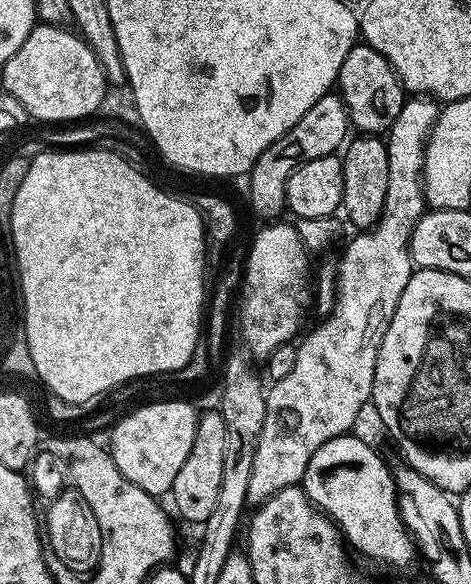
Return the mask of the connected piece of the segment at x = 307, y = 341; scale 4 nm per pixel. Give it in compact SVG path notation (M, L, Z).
M412 96L407 99L402 108L402 112L398 112L398 120L394 120L394 124L386 132L386 145L388 148L388 163L390 164L390 172L386 180L386 202L382 204L382 212L380 218L375 224L363 232L356 232L356 235L348 242L348 247L344 250L344 255L338 261L338 273L336 276L336 304L320 323L309 332L305 333L299 339L296 346L296 359L294 360L294 369L287 376L271 383L266 390L266 420L262 424L262 432L258 436L258 448L254 452L254 469L250 476L250 492L246 492L246 500L248 506L255 508L260 506L266 500L270 500L270 496L274 496L278 492L282 492L282 488L290 488L291 486L299 486L303 483L304 473L310 464L310 456L314 456L314 452L318 452L318 448L322 448L322 444L326 444L330 440L342 437L343 434L349 433L353 428L352 425L360 418L360 413L364 410L364 405L369 405L372 389L374 388L374 368L378 360L378 348L382 344L382 336L386 336L386 328L390 324L390 320L394 316L394 308L398 308L398 300L402 300L402 292L406 288L406 284L410 284L410 276L414 273L414 263L408 245L410 244L410 236L412 229L418 224L418 220L426 212L426 203L424 201L424 149L428 146L428 138L432 134L434 124L440 119L441 103L427 96Z

